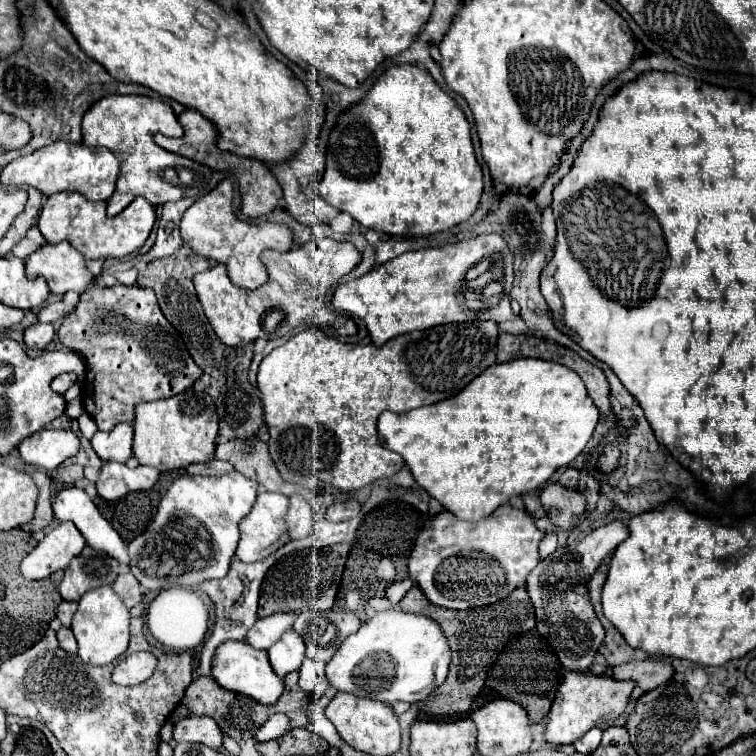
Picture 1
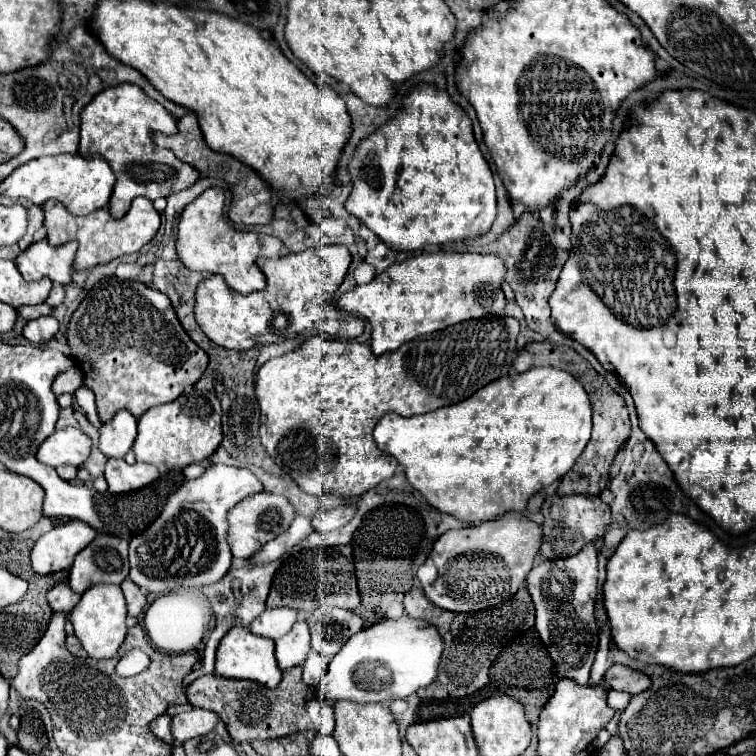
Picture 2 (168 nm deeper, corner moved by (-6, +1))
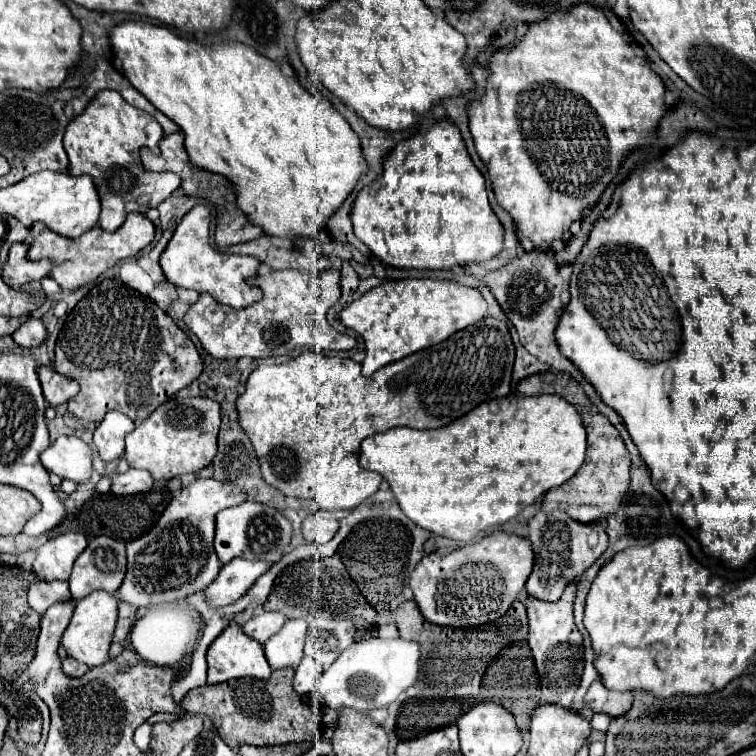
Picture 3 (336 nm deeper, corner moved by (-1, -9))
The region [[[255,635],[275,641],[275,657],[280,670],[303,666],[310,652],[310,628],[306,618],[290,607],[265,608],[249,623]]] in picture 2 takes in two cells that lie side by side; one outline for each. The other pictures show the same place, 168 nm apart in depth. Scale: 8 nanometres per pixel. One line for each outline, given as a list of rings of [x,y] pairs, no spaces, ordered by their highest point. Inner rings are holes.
[[[290,607],[265,608],[265,611],[249,623],[249,629],[255,635],[277,641],[294,626],[301,614]]]
[[[300,618],[286,635],[275,641],[275,657],[280,670],[303,666],[310,652],[310,635],[306,618]]]

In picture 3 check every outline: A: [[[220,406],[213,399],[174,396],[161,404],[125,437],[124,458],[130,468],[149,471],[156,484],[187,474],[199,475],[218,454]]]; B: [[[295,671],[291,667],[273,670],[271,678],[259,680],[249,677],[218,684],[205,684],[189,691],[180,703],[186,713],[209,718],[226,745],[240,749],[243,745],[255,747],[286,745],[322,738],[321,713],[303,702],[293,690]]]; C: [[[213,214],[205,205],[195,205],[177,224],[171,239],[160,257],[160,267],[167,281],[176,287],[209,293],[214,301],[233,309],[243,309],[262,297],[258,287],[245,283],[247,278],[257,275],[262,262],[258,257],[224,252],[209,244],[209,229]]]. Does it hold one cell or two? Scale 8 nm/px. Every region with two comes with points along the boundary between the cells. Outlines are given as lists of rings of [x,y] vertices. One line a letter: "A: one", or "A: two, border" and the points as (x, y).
A: one
B: one
C: one

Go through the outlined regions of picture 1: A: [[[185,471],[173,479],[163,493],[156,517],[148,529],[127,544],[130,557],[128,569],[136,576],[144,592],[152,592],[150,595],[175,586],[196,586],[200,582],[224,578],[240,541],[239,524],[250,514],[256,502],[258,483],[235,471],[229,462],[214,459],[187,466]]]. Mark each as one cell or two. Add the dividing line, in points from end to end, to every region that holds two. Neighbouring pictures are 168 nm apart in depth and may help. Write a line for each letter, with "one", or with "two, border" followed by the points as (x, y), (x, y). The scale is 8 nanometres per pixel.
A: two, border (234, 471), (224, 475), (185, 473)

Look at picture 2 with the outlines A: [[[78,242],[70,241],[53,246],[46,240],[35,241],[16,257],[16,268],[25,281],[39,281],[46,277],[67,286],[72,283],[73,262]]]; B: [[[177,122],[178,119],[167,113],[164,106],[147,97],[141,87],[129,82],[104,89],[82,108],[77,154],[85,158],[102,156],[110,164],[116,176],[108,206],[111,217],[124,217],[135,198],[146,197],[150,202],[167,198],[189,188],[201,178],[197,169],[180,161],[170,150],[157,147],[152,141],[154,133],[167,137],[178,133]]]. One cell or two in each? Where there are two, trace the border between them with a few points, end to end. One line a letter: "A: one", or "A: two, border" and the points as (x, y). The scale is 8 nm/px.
A: one
B: one

